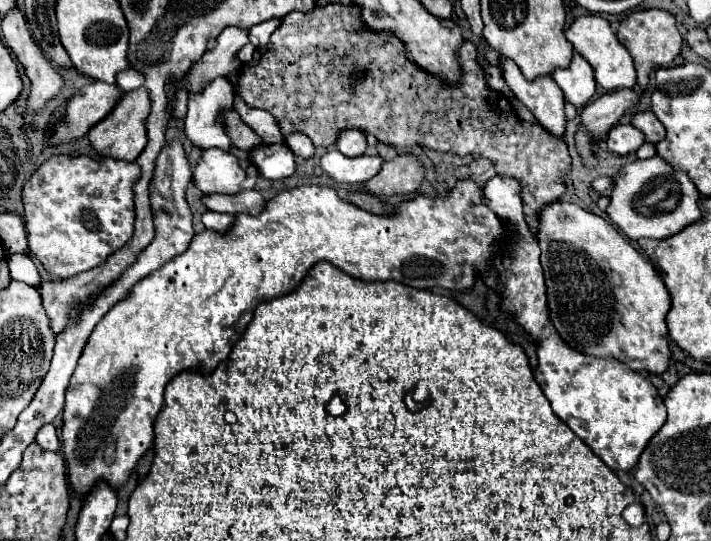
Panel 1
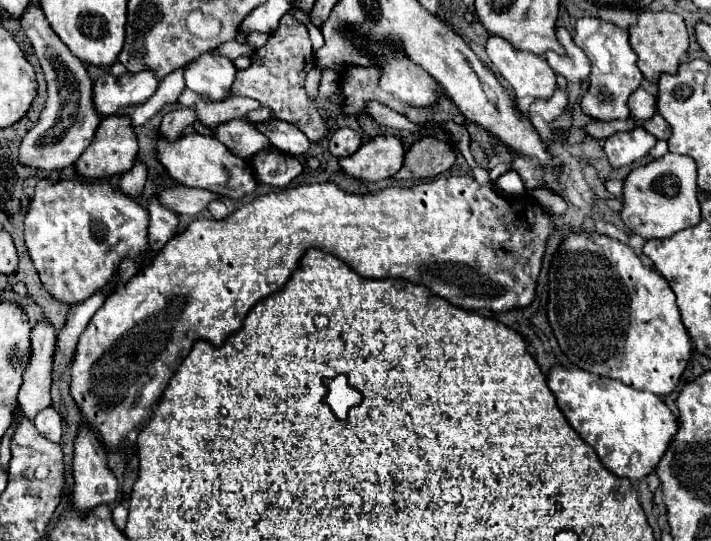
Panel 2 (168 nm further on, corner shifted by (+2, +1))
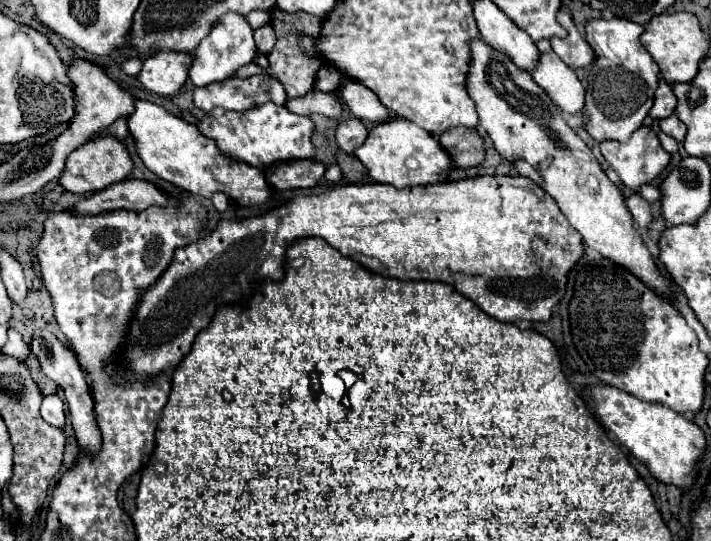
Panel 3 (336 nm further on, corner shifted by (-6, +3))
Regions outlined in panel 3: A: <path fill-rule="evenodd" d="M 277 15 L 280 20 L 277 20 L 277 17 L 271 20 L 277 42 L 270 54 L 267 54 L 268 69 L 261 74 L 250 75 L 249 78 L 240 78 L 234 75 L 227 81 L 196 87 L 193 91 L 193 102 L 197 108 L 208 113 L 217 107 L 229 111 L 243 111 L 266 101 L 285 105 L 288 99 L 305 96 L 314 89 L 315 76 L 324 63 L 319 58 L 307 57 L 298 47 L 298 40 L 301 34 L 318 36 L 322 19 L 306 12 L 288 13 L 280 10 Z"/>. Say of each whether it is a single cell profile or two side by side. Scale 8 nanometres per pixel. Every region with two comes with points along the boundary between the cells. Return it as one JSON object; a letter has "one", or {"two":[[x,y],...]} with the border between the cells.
{"A":{"two":[[263,72],[275,77],[281,83],[284,92],[289,98]]}}

